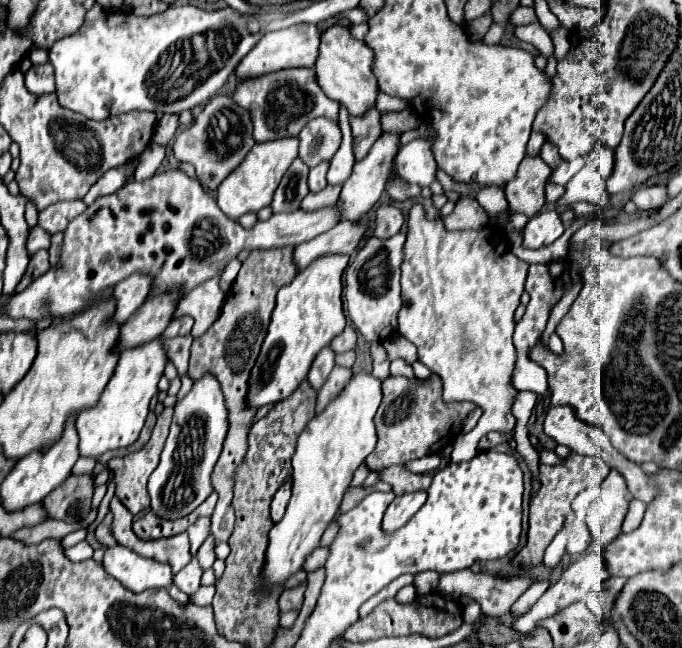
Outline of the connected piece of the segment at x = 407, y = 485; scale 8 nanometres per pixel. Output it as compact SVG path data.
M404 466L382 468L380 470L380 480L388 482L394 488L396 496L416 492L416 490L428 490L428 486L432 484L430 474L414 474L414 472L406 470Z

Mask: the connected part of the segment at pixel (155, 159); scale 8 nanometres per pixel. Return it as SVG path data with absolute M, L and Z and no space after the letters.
M150 144L146 148L146 152L140 156L140 166L136 168L134 178L136 180L146 180L148 176L154 176L158 172L162 160L164 160L164 146Z

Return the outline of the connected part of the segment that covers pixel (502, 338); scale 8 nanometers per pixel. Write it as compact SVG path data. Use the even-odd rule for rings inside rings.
M414 204L412 210L410 210L410 218L408 218L408 240L404 244L404 262L402 262L402 310L398 314L398 330L400 334L410 340L416 348L418 348L418 360L422 364L426 364L430 368L432 374L440 376L442 384L444 384L444 400L470 400L474 402L476 406L480 406L484 410L482 414L482 423L477 423L472 432L468 434L462 434L458 436L458 444L454 444L454 450L452 450L452 462L466 462L470 458L474 458L476 454L476 444L478 440L488 434L488 432L500 432L500 434L510 434L514 430L514 416L512 416L512 402L514 402L514 396L518 394L512 384L510 384L510 376L512 376L512 370L514 370L514 362L516 362L516 352L514 352L514 344L512 344L512 332L514 332L514 310L520 306L520 296L524 292L524 280L526 280L526 274L528 274L528 264L520 258L516 258L504 238L492 232L490 228L482 228L478 232L472 232L472 230L462 230L462 232L448 232L444 228L444 224L440 224L438 220L426 220L424 218L424 210L422 210L422 204Z

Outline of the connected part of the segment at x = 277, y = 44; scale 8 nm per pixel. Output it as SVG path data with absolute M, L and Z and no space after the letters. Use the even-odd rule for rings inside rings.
M296 24L286 30L276 30L268 32L262 36L262 40L252 48L252 52L238 64L236 68L236 78L254 78L254 76L264 76L270 72L278 72L284 68L300 68L308 66L312 68L316 58L318 58L318 46L320 46L320 30L316 24Z

